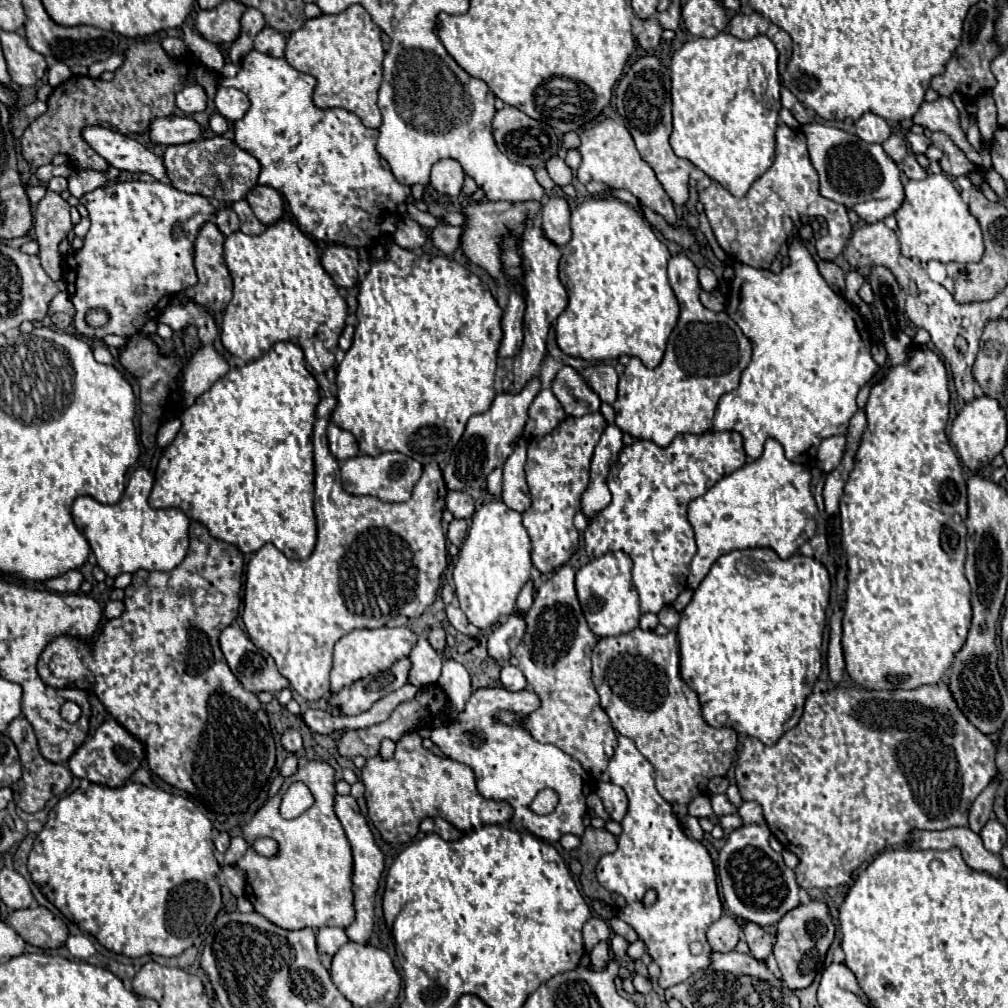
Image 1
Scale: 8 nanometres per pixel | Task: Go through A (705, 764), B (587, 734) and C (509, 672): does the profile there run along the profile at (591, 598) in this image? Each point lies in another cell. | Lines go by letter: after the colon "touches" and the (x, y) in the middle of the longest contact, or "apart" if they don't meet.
A: touches (619, 634)
B: touches (581, 607)
C: apart

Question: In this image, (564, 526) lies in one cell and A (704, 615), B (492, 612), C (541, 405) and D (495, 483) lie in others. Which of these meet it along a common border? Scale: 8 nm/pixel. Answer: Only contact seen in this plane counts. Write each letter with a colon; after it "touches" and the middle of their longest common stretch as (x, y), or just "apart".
A: apart
B: touches (528, 539)
C: touches (549, 432)
D: apart

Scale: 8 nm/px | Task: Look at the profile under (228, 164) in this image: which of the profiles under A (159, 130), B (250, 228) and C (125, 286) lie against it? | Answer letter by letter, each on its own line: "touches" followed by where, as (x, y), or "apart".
A: touches (182, 143)
B: touches (236, 200)
C: touches (195, 193)

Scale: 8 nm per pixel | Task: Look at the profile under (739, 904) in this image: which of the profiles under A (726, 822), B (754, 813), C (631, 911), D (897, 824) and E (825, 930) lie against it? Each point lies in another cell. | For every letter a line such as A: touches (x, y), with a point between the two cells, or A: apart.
A: touches (735, 828)
B: touches (753, 822)
C: touches (716, 874)
D: touches (796, 879)
E: touches (787, 912)

